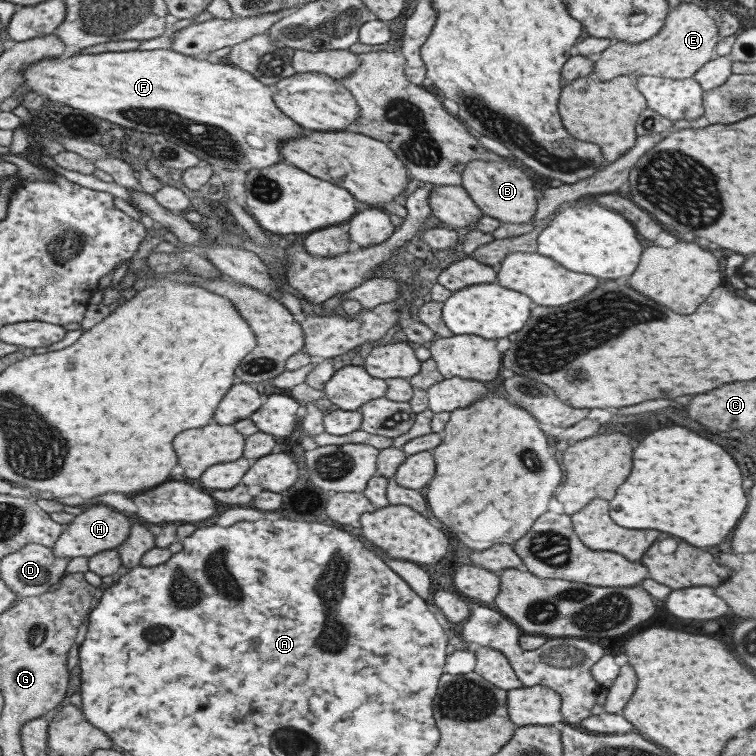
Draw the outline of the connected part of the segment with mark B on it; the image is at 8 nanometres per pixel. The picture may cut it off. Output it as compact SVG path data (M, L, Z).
M501 160L467 162L461 171L460 186L483 215L501 223L527 223L536 211L535 189L529 172Z

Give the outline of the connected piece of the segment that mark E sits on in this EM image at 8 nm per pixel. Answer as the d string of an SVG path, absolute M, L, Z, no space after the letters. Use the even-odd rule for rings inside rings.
M678 3L667 13L659 33L637 43L613 42L593 57L595 62L592 72L600 82L608 82L617 76L653 76L672 80L691 78L701 66L713 59L719 39L719 29L709 9L692 3Z

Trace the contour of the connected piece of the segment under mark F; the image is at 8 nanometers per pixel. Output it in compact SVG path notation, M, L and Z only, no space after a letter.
M133 50L129 52L103 52L101 54L75 54L61 60L61 58L47 58L40 62L35 62L30 66L27 66L22 71L22 85L21 87L30 92L39 95L47 103L59 102L69 106L69 108L75 108L75 110L81 110L81 115L89 114L93 117L101 118L101 120L107 120L111 122L111 126L115 128L129 128L135 129L140 132L149 132L149 134L161 134L165 141L173 142L185 150L189 150L199 158L199 160L205 160L208 164L215 164L219 168L230 171L243 171L247 172L251 168L263 168L275 164L279 160L279 152L277 152L277 142L281 142L283 138L287 136L299 136L306 132L303 128L299 127L295 122L291 122L287 116L283 116L271 102L271 88L270 86L260 84L255 78L252 78L247 72L232 67L230 64L211 63L205 61L203 58L190 57L187 55L179 54L173 50Z

